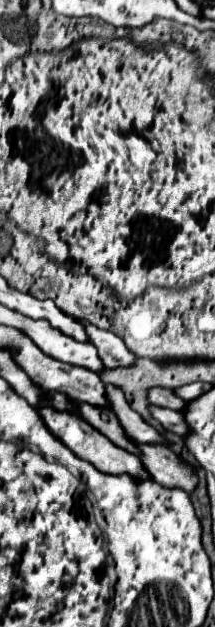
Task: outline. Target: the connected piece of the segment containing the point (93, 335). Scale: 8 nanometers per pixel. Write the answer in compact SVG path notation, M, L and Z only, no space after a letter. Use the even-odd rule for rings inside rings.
M79 320L83 328L87 330L87 336L91 338L91 344L99 350L99 358L107 368L119 368L119 366L131 366L135 362L135 354L127 350L125 342L115 336L113 332L105 332L97 326L93 326L87 320Z

